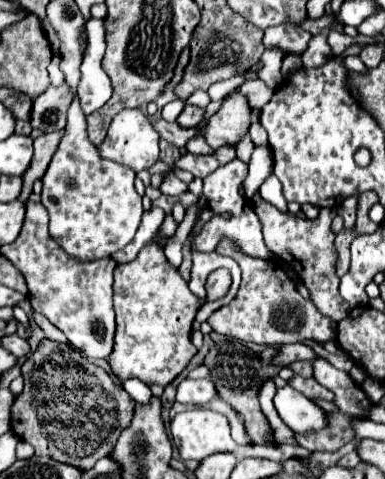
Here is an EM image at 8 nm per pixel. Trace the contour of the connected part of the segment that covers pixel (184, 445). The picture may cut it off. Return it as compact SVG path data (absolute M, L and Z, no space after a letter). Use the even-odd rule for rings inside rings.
M193 409L193 411L185 411L185 413L175 415L171 419L171 435L173 435L175 447L179 449L179 453L181 453L181 457L185 461L189 461L189 457L199 457L197 461L201 461L201 459L205 459L205 457L209 457L213 453L223 453L223 451L235 453L237 459L243 459L243 457L267 457L267 459L273 459L271 447L259 447L259 445L241 447L241 445L237 445L231 439L227 417L221 415L221 413L209 411L209 409Z

